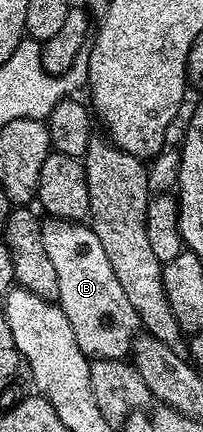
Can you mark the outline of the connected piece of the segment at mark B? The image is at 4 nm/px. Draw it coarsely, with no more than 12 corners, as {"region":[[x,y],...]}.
{"region":[[46,219],[43,246],[79,350],[124,360],[139,314],[88,223]]}

